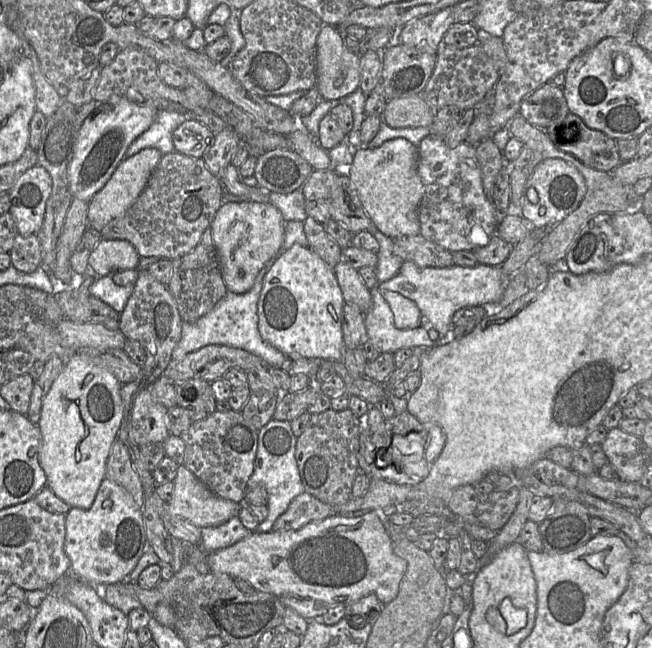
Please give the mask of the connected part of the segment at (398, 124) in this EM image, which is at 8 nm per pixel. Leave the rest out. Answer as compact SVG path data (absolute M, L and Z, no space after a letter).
M411 95L388 100L381 118L392 128L415 128L430 127L434 115L434 109L421 95Z

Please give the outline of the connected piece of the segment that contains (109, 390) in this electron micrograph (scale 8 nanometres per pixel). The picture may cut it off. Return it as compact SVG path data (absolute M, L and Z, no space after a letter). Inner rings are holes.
M72 353L68 357L68 360L66 361L61 373L54 380L50 390L43 399L40 419L37 424L42 436L42 442L39 451L39 464L46 475L47 487L50 488L57 497L67 503L71 508L80 508L84 510L91 508L100 484L106 477L106 462L110 454L111 447L117 439L117 433L122 422L121 387L122 384L107 369L91 362L85 355L82 355L81 353Z

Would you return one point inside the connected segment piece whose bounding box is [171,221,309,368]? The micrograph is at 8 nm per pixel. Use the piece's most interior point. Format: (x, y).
(233, 321)

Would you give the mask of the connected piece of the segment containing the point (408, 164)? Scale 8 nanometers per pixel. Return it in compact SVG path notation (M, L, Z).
M396 138L377 148L360 147L349 167L349 178L373 225L392 239L420 234L418 207L424 187L417 172L417 146L405 138Z

